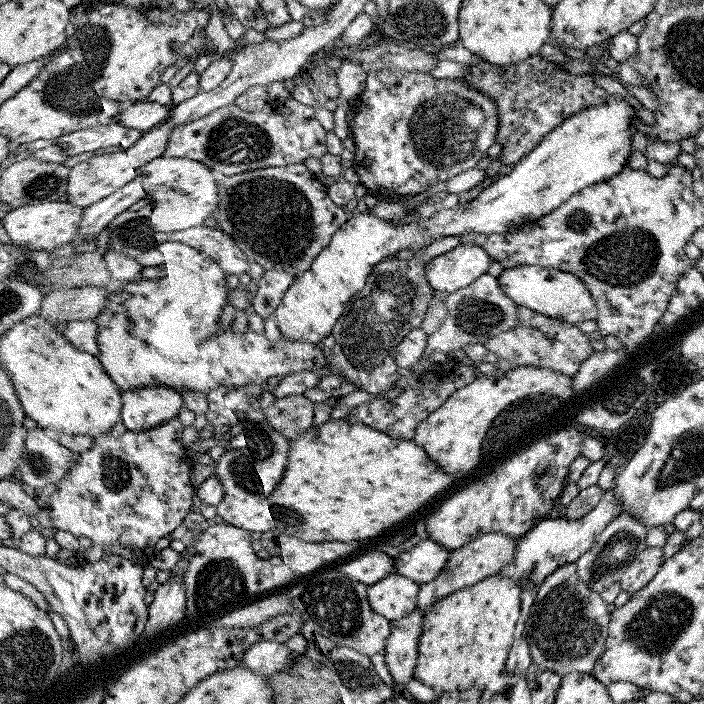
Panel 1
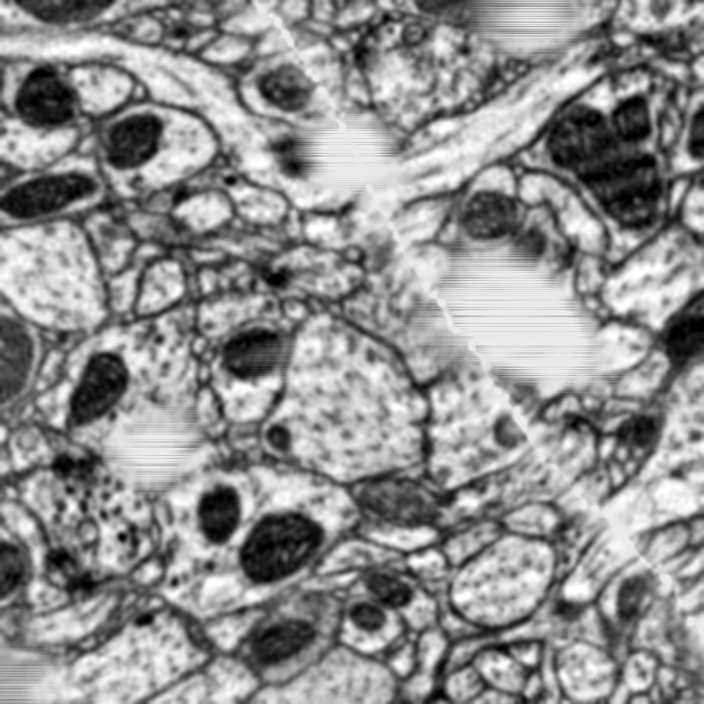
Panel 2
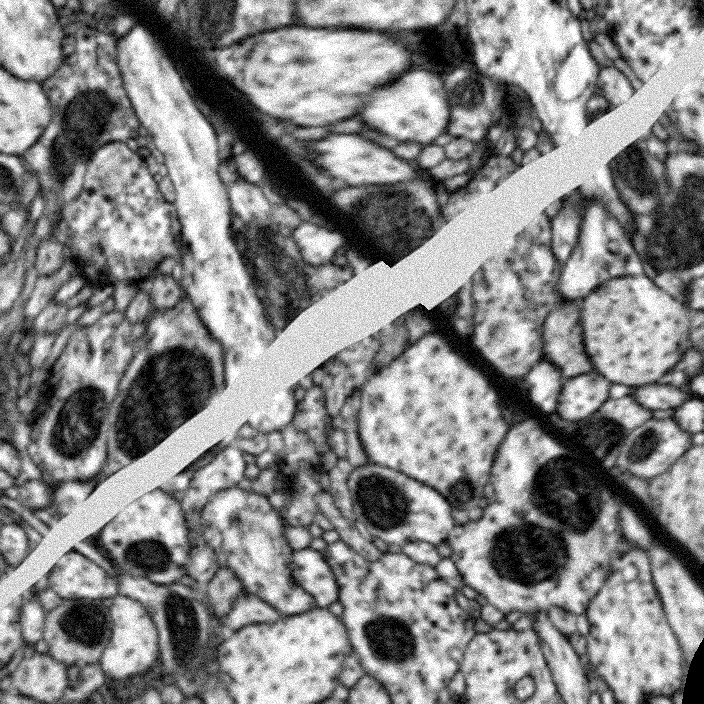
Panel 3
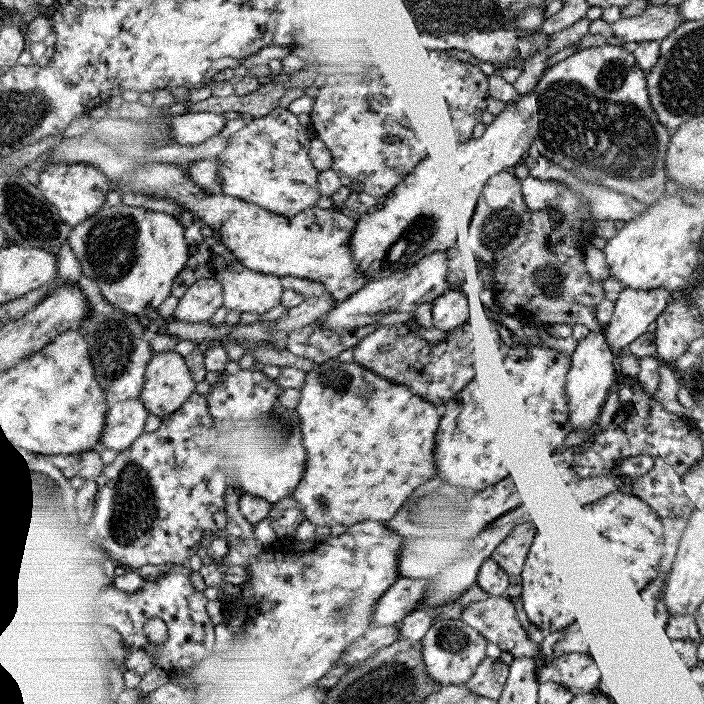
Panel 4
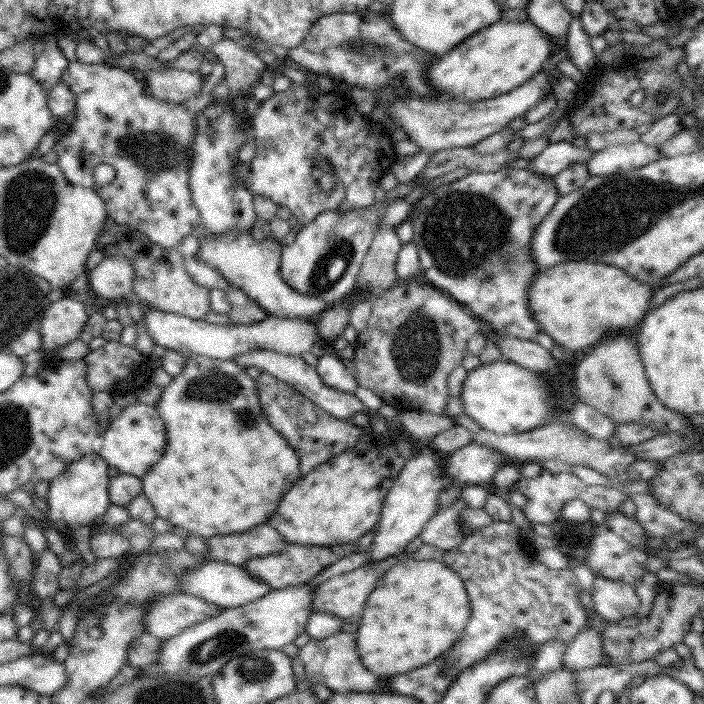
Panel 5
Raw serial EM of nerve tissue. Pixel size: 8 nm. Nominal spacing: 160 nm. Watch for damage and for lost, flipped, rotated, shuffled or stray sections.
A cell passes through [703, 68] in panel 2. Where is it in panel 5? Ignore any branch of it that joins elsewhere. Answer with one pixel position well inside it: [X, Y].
[558, 158]

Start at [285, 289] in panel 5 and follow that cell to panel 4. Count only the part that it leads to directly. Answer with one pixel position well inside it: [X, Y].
[313, 244]

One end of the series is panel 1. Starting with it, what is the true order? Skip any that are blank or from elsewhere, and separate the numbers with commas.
1, 3, 2, 4, 5

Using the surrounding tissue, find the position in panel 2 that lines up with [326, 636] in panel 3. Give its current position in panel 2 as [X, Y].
[102, 315]

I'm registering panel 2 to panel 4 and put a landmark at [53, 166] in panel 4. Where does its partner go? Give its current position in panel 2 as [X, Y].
[79, 53]

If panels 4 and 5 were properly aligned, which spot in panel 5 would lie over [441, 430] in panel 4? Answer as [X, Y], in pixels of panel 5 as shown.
[312, 475]

